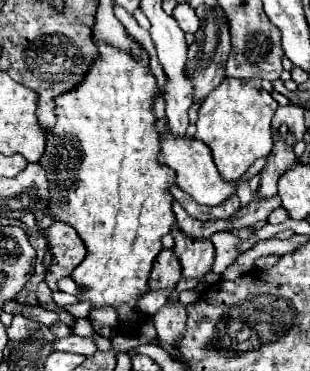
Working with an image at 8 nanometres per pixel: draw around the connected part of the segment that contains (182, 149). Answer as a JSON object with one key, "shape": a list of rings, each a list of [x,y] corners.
{"shape":[[[170,129],[164,131],[164,137],[162,137],[162,151],[160,151],[160,163],[164,163],[166,167],[174,169],[176,171],[176,185],[188,193],[196,203],[200,205],[220,205],[224,199],[228,199],[236,189],[234,189],[234,183],[226,183],[214,161],[212,161],[212,155],[210,155],[210,149],[196,141],[196,139],[188,139],[188,137],[176,137],[172,135]]]}

